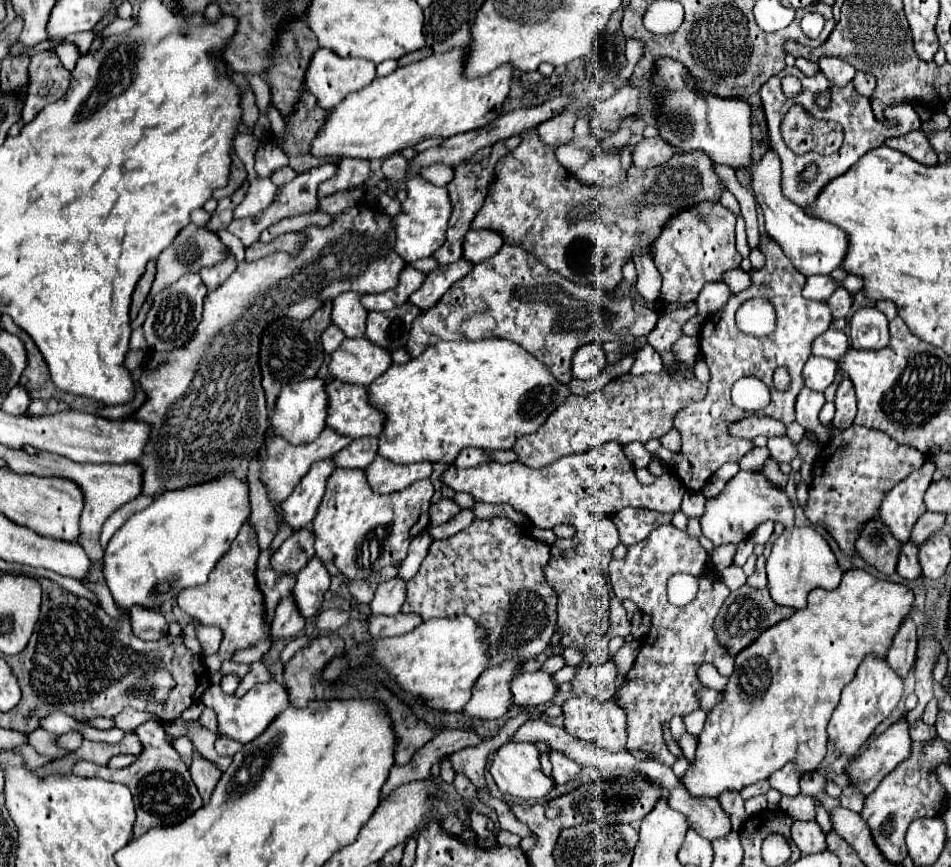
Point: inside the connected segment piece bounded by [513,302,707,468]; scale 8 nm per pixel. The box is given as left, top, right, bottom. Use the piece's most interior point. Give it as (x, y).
(629, 408)

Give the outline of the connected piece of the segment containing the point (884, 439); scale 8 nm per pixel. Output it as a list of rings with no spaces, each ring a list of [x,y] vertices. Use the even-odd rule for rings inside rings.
[[[851,426],[843,432],[831,428],[831,440],[825,444],[813,462],[813,482],[809,486],[809,502],[805,516],[813,524],[821,524],[839,544],[845,556],[855,556],[855,540],[859,528],[879,510],[881,498],[913,470],[921,468],[925,456],[909,446],[903,446],[879,430]]]

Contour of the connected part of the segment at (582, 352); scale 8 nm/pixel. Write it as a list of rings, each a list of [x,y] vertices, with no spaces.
[[[585,344],[581,346],[575,354],[573,354],[573,366],[571,366],[571,374],[577,380],[591,380],[597,378],[603,368],[607,366],[605,360],[605,352],[599,344]]]

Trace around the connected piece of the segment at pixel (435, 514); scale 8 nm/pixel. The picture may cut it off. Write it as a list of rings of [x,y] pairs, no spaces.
[[[441,500],[431,506],[431,524],[439,526],[439,524],[449,522],[451,518],[455,518],[459,514],[459,510],[461,508],[453,500]]]

